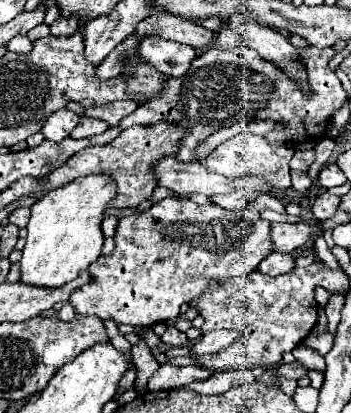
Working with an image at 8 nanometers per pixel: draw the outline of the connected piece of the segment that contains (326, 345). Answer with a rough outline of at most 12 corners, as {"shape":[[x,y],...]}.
{"shape":[[311,333],[304,340],[307,347],[322,356],[331,350],[335,333],[319,336]]}

